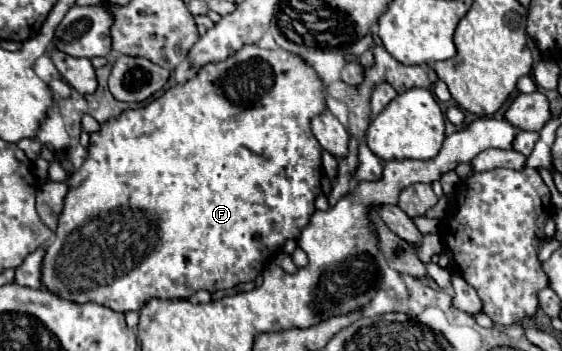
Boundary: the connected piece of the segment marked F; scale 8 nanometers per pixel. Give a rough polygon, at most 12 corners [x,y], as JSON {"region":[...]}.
{"region":[[244,46],[100,124],[42,286],[256,278],[320,194],[316,70]]}

